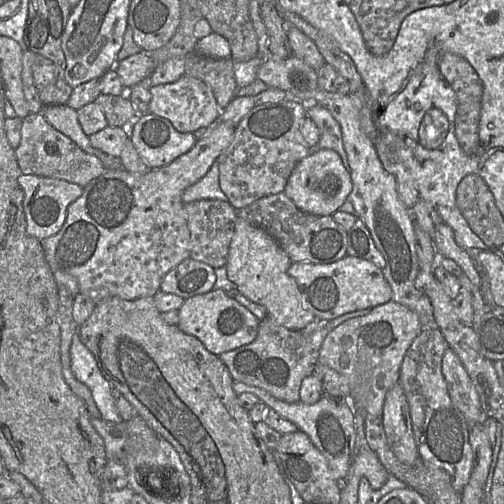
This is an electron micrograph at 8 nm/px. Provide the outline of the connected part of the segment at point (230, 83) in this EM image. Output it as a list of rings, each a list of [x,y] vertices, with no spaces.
[[[192,52],[185,56],[185,75],[203,81],[213,92],[221,110],[235,97],[237,84],[233,60],[217,59]]]

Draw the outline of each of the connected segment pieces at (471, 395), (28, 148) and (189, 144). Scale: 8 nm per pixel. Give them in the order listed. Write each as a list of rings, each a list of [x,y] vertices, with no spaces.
[[[448,347],[442,359],[442,373],[453,405],[461,412],[469,427],[484,423],[482,410],[476,389],[460,358]]]
[[[42,112],[22,118],[21,140],[15,155],[23,174],[66,180],[81,187],[102,175],[106,168],[94,155],[83,151],[73,140],[54,128]]]
[[[147,112],[128,128],[129,138],[149,169],[158,169],[188,152],[196,143],[193,133],[180,133],[169,120]]]

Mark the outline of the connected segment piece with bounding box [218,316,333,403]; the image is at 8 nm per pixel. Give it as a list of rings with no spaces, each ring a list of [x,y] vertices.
[[[266,316],[260,321],[253,342],[218,357],[228,368],[233,381],[261,388],[279,400],[295,403],[300,401],[301,382],[314,373],[322,343],[332,330],[329,320],[316,318],[301,330],[290,330]]]

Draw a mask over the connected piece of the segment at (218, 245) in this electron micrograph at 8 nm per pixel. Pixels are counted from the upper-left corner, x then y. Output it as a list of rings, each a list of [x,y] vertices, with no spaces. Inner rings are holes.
[[[197,200],[184,204],[187,224],[190,231],[190,258],[204,262],[214,269],[225,266],[228,262],[230,243],[238,216],[228,201]]]

